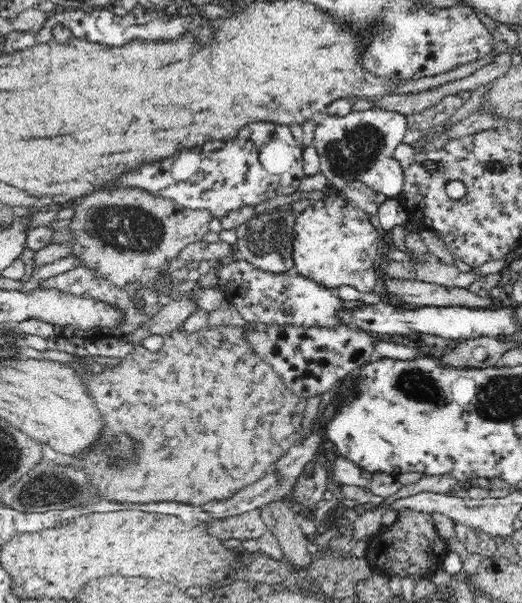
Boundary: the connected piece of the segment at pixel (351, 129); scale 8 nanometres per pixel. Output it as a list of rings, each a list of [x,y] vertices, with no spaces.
[[[375,106],[351,111],[347,116],[319,117],[312,144],[320,159],[319,171],[325,175],[327,184],[339,191],[348,182],[361,181],[381,198],[403,198],[405,175],[394,156],[407,130],[406,115]]]

